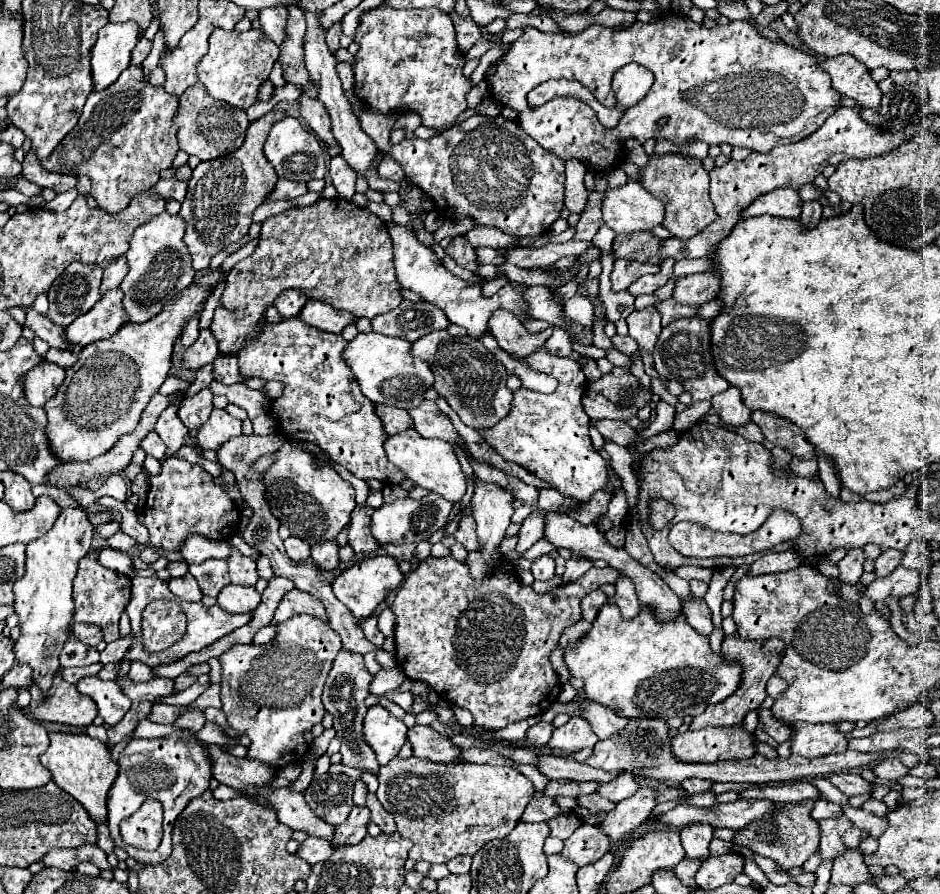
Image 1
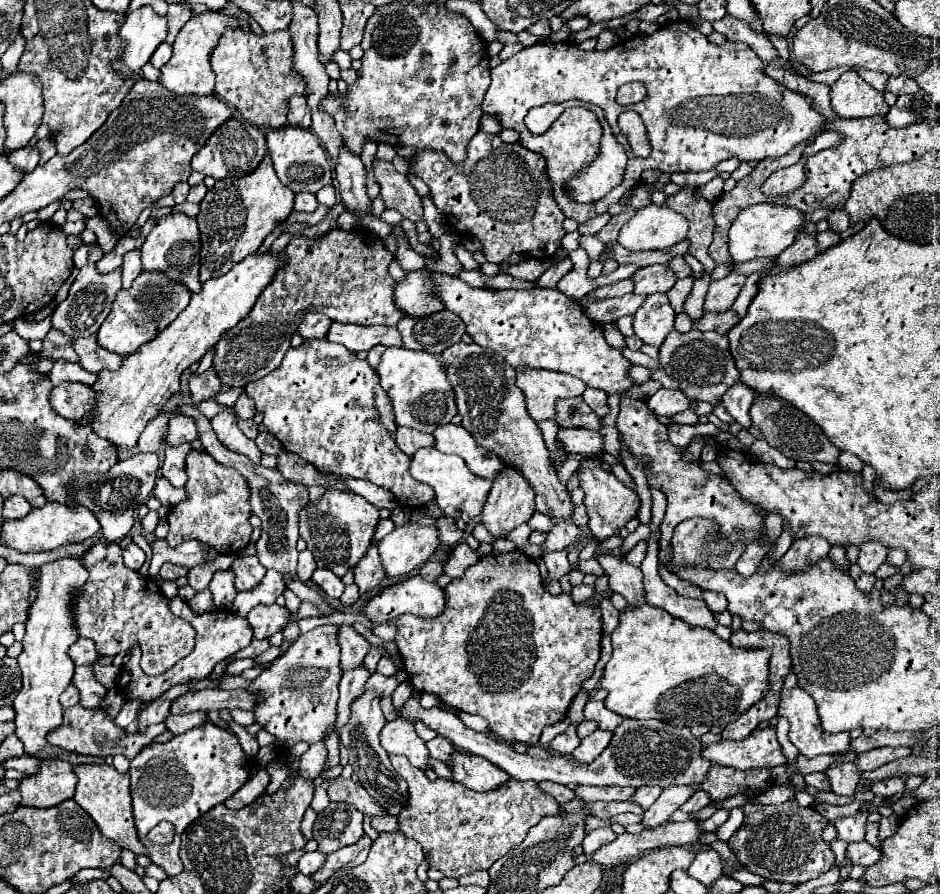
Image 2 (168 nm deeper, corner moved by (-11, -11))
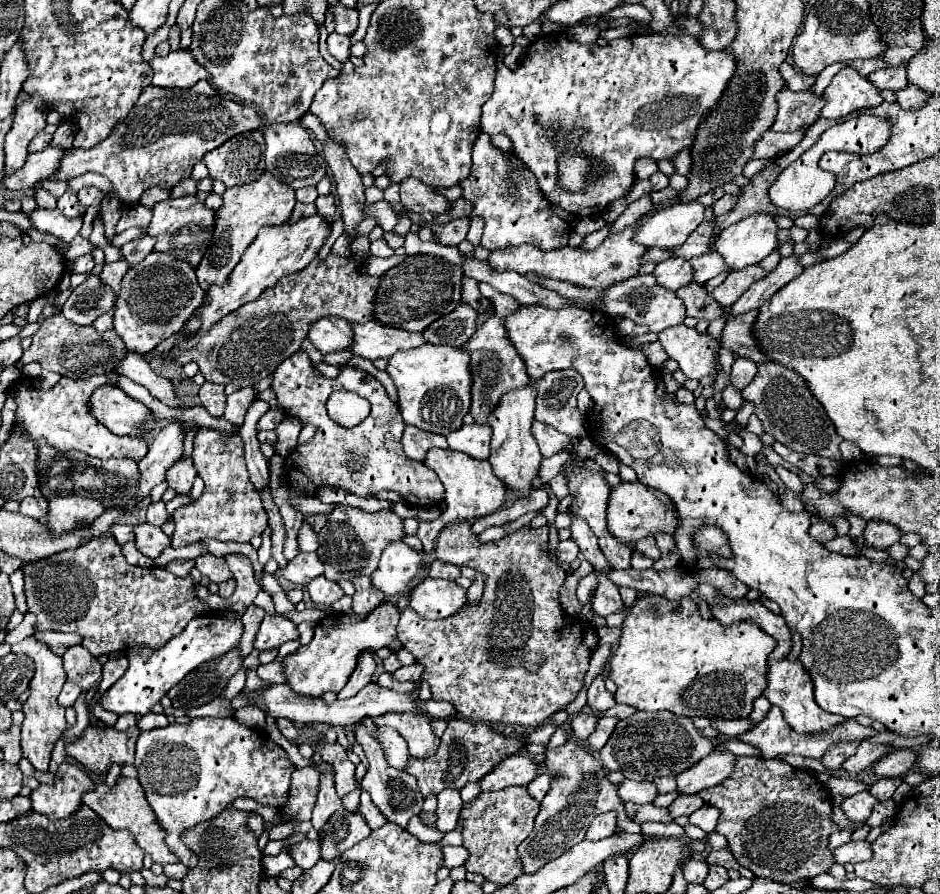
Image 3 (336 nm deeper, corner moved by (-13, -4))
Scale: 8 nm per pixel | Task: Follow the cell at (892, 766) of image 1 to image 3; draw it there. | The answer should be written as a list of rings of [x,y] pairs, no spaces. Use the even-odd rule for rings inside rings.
[[[880,778],[878,782],[874,782],[874,784],[870,786],[870,794],[876,796],[880,802],[884,802],[884,800],[890,800],[890,798],[892,798],[894,790],[896,790],[900,784],[902,784],[902,778]]]

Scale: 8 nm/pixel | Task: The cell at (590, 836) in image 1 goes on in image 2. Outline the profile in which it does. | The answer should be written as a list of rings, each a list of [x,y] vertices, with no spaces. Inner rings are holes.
[[[602,827],[602,829],[594,829],[590,833],[586,833],[584,841],[582,841],[582,849],[584,853],[594,853],[600,845],[606,845],[608,841],[614,841],[616,833],[610,827]]]

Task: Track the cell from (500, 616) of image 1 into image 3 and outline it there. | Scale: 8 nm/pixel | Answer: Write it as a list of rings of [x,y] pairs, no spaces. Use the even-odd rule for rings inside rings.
[[[452,522],[440,532],[434,549],[437,559],[456,566],[472,567],[486,574],[484,594],[478,604],[468,602],[458,614],[452,614],[446,620],[424,620],[414,614],[412,608],[406,608],[398,622],[398,640],[402,646],[414,654],[416,662],[424,666],[422,680],[432,688],[434,700],[446,700],[456,704],[456,710],[474,720],[474,722],[496,722],[496,724],[514,724],[526,728],[538,728],[546,718],[574,702],[582,690],[584,674],[588,670],[590,654],[598,646],[598,634],[592,624],[584,618],[568,616],[560,604],[560,586],[564,584],[564,570],[550,562],[548,550],[548,528],[520,528],[518,532],[496,540],[480,542],[470,530],[470,522]],[[538,652],[542,654],[542,664],[538,670],[528,672],[524,668],[524,654]]]

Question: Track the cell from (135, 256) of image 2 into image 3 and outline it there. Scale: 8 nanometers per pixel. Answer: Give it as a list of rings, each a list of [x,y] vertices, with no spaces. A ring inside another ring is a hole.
[[[146,234],[146,236],[140,238],[140,240],[134,240],[134,242],[124,244],[124,246],[122,246],[122,254],[124,254],[124,258],[128,260],[128,266],[134,268],[136,264],[140,264],[140,262],[152,252],[154,242],[156,242],[156,238],[152,238],[152,236]]]

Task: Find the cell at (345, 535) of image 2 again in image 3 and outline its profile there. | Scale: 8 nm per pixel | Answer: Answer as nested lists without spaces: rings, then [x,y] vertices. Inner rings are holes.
[[[336,504],[336,508],[326,516],[324,528],[318,532],[318,558],[326,566],[324,576],[328,580],[352,580],[358,574],[370,576],[380,560],[382,550],[388,542],[400,540],[404,536],[402,518],[392,510],[366,512],[362,508]]]

